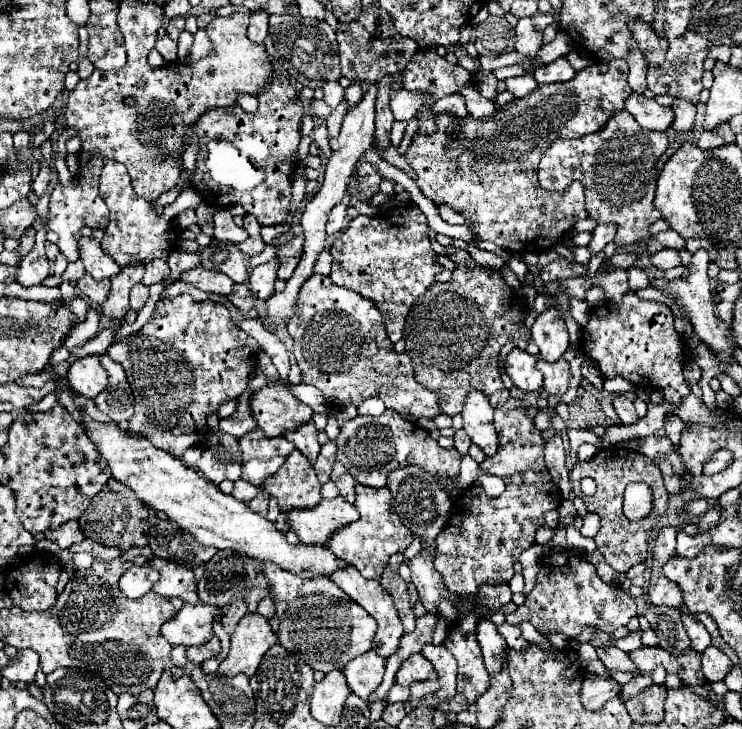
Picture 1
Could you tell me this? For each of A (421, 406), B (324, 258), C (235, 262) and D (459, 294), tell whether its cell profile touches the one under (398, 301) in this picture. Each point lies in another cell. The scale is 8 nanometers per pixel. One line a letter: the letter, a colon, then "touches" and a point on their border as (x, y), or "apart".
A: touches (369, 299)
B: touches (331, 267)
C: apart
D: touches (410, 307)

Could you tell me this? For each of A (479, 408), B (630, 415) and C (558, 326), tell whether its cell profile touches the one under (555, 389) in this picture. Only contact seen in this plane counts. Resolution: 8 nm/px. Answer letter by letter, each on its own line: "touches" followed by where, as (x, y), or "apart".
A: apart
B: apart
C: touches (550, 361)

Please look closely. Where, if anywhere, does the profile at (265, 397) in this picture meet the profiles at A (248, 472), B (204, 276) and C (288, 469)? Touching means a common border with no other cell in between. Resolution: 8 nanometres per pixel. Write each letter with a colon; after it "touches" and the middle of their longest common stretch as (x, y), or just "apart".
A: touches (267, 434)
B: apart
C: apart

